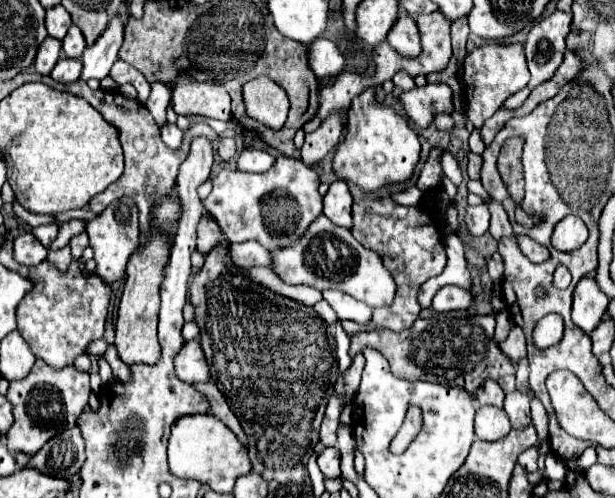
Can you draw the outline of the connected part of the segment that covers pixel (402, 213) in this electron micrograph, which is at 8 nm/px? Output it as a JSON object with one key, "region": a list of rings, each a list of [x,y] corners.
{"region":[[[361,199],[353,205],[353,237],[367,249],[381,255],[385,267],[395,279],[397,293],[391,305],[373,309],[373,317],[365,325],[357,325],[353,321],[342,320],[341,325],[349,335],[357,335],[361,331],[373,329],[391,329],[401,331],[413,325],[413,321],[421,313],[421,305],[417,301],[421,285],[443,271],[445,267],[445,239],[443,239],[443,219],[437,215],[439,211],[427,205],[421,207],[403,207],[393,199]]]}

